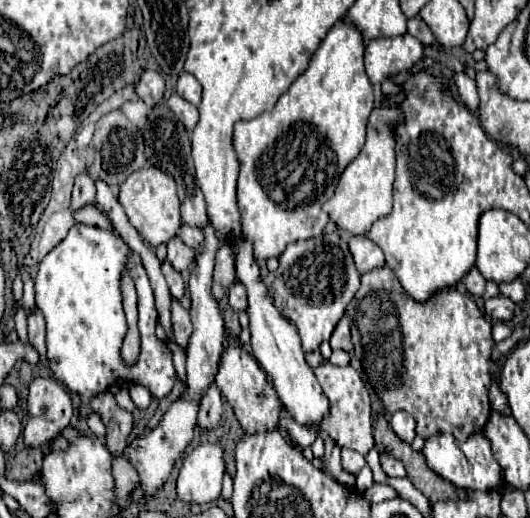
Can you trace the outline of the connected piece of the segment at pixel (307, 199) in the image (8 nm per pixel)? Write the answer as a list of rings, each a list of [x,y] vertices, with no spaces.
[[[339,20],[319,46],[319,52],[315,52],[315,60],[311,60],[307,72],[303,72],[291,88],[279,96],[275,106],[269,112],[265,110],[251,120],[239,120],[235,124],[233,146],[241,164],[237,182],[241,226],[243,236],[253,242],[253,254],[257,260],[267,260],[271,256],[279,258],[287,244],[319,236],[329,222],[321,206],[333,196],[335,184],[347,164],[359,156],[365,144],[365,126],[375,102],[363,54],[365,38],[361,30],[349,20]]]

